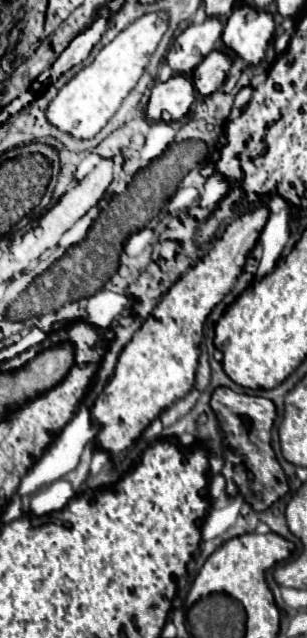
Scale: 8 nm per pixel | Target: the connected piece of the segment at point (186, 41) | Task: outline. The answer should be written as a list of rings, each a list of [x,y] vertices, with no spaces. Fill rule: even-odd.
[[[217,17],[187,27],[167,53],[167,65],[171,71],[175,75],[189,75],[211,51],[221,51],[221,29],[223,23]]]

